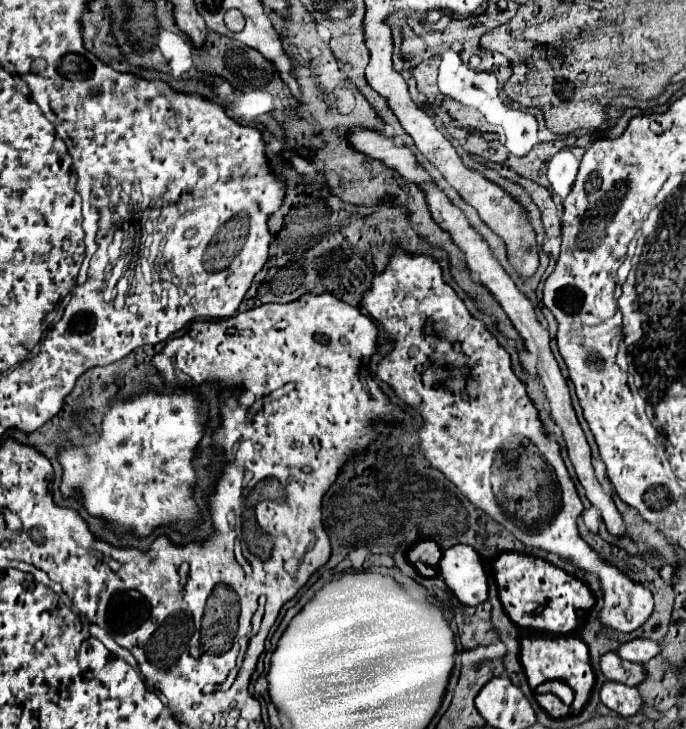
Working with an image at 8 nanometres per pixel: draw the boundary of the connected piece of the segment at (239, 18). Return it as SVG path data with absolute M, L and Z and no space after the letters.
M238 9L228 10L224 15L224 21L233 32L240 32L245 26L245 17Z

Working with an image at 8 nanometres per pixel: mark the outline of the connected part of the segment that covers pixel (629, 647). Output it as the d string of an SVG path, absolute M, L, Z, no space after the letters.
M636 638L632 642L626 642L620 646L618 654L628 660L628 662L648 662L652 660L656 654L660 654L660 644L652 642L652 640L644 640L644 638Z

